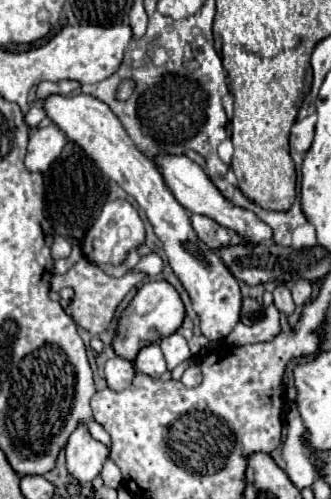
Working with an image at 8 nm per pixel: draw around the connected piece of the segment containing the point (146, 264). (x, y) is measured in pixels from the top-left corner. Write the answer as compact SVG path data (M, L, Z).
M149 254L149 256L143 256L143 258L137 262L137 266L133 268L133 272L143 272L143 274L147 274L149 278L155 278L155 276L161 272L161 268L163 268L161 258L159 258L157 254Z

